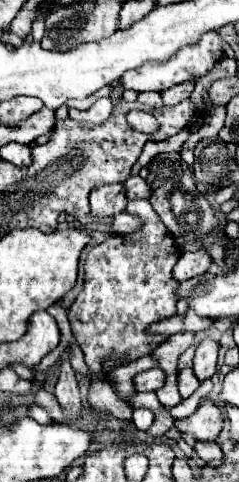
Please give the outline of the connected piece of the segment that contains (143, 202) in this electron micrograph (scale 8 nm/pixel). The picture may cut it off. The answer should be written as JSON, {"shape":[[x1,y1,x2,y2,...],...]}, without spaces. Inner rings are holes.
{"shape":[[146,198,128,200,126,212,136,216,142,226,132,234,114,234,88,252,84,262,84,286,68,314,92,376,88,402,96,410,110,410,122,420,132,418,132,408,122,402,112,388,104,388,104,382,100,380,102,364,104,360,122,360,124,364,130,364,148,356,158,344,162,344,160,338,146,336,146,328,152,322,176,314,174,288,178,282,172,276,172,268,180,256,174,236]]}

